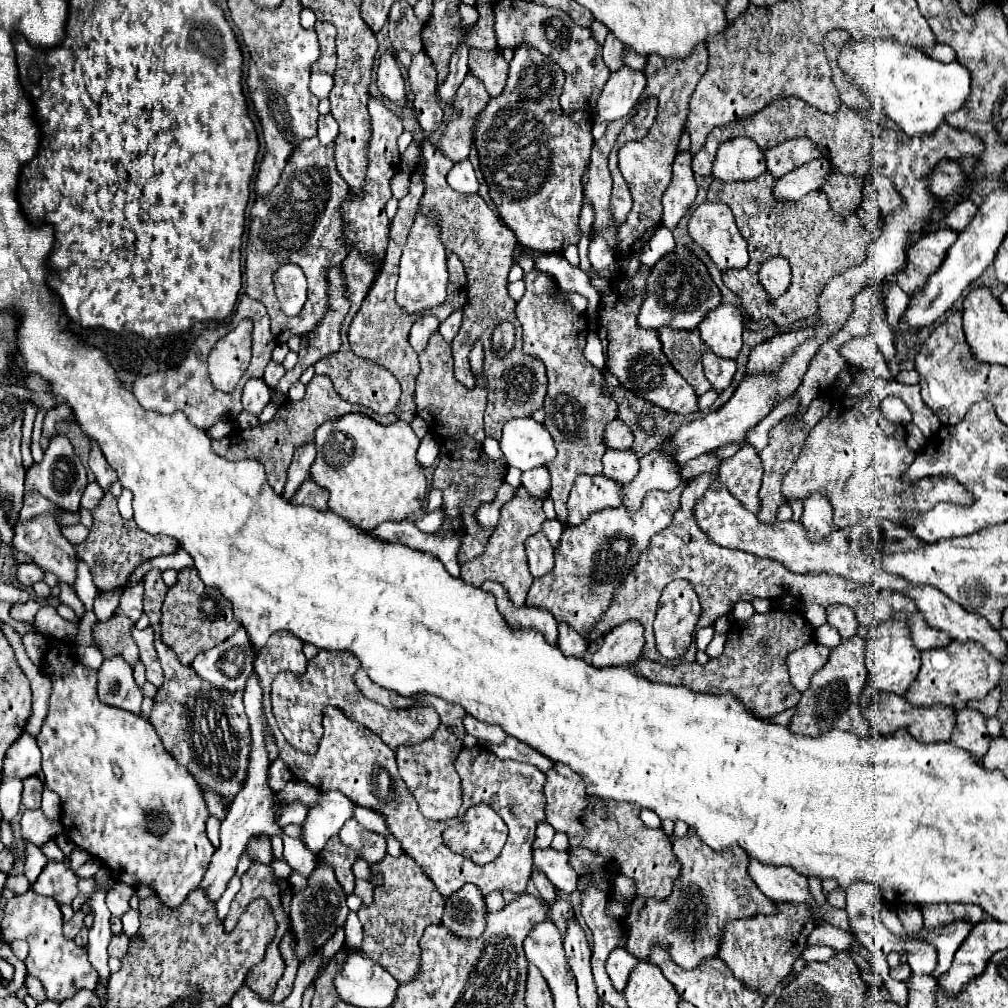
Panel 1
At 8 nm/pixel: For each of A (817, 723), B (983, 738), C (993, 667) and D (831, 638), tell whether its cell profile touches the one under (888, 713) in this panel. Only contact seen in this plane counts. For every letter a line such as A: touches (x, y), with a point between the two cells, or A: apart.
A: touches (861, 710)
B: touches (954, 726)
C: touches (928, 705)
D: apart

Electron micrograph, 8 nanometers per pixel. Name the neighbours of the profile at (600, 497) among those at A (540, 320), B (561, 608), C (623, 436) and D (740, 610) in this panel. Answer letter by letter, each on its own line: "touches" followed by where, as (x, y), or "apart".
A: touches (572, 486)
B: touches (591, 514)
C: apart
D: apart

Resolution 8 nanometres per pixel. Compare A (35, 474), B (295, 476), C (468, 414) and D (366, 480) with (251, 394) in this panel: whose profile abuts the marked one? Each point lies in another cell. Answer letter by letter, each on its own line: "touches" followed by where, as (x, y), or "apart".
A: apart
B: apart
C: apart
D: apart

